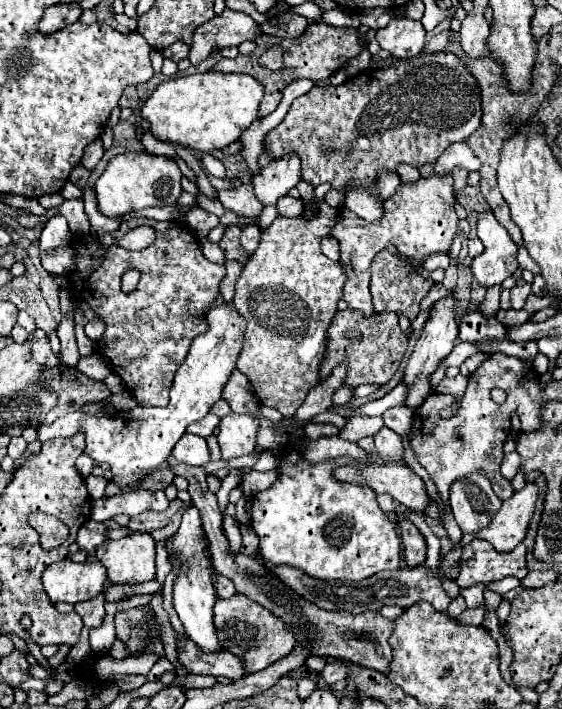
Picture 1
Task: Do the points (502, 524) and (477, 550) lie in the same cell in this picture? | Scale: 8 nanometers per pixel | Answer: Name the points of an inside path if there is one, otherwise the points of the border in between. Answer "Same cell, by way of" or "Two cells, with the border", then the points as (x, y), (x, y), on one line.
Two cells, with the border (462, 546), (473, 541), (475, 538), (480, 538), (490, 542), (490, 545), (493, 545), (494, 549), (498, 551), (511, 551), (515, 546), (524, 542)

